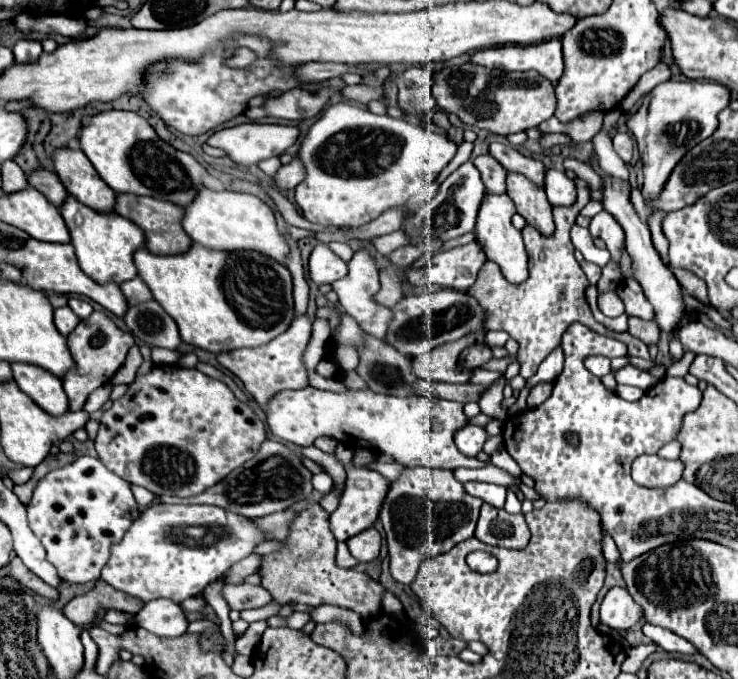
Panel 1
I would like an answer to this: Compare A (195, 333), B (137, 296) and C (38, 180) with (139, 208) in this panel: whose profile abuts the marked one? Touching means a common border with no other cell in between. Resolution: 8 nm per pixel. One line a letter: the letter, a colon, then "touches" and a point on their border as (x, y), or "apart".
A: touches (168, 254)
B: apart
C: apart

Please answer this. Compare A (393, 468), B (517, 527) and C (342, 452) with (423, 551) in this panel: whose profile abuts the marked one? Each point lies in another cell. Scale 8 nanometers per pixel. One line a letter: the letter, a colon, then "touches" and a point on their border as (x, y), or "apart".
A: touches (400, 476)
B: touches (475, 528)
C: touches (383, 500)

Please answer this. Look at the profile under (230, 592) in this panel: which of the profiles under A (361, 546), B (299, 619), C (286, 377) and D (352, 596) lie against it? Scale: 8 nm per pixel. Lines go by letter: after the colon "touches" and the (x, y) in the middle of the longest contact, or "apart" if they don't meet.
A: apart
B: apart
C: apart
D: touches (268, 590)

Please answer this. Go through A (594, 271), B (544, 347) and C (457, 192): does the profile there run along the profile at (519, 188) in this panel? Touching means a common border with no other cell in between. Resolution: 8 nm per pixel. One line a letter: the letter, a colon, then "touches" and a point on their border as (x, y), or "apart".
A: apart
B: touches (539, 232)
C: apart

